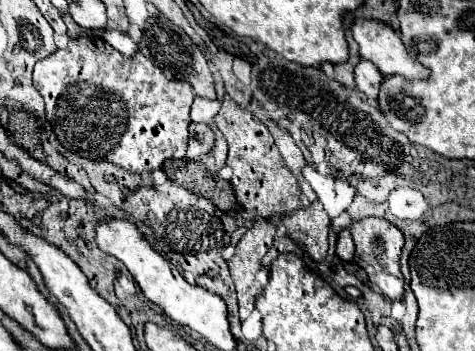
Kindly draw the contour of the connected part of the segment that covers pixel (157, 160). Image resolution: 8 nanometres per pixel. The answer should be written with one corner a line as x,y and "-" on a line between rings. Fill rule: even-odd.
97,36
71,38
67,48
57,50
49,58
35,64
33,84
45,100
47,120
51,122
55,136
71,152
91,160
113,162
129,172
149,172
161,168
165,160
183,158
187,152
187,126
191,122
189,108
195,94
187,82
167,80
143,54
125,56
-
91,120
107,120
107,129
91,133

